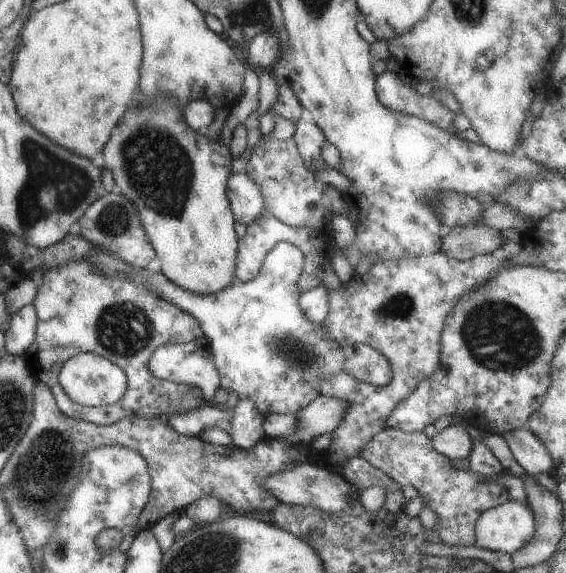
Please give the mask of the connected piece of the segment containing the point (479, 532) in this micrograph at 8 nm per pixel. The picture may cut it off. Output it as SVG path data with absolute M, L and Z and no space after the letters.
M527 499L527 505L525 506L525 504L521 504L521 502L518 501L514 501L514 500L509 500L506 503L497 505L496 507L490 508L488 511L485 511L479 518L479 520L477 520L476 524L475 524L475 528L474 528L474 536L475 536L475 540L474 540L474 544L475 546L478 546L479 548L488 548L489 550L500 550L501 552L505 552L505 554L507 554L507 552L509 552L509 554L513 554L516 550L519 550L522 546L525 546L529 540L531 540L533 538L534 532L535 532L535 521L534 521L534 514L532 513L532 510L530 509L530 505L528 504L528 499Z

